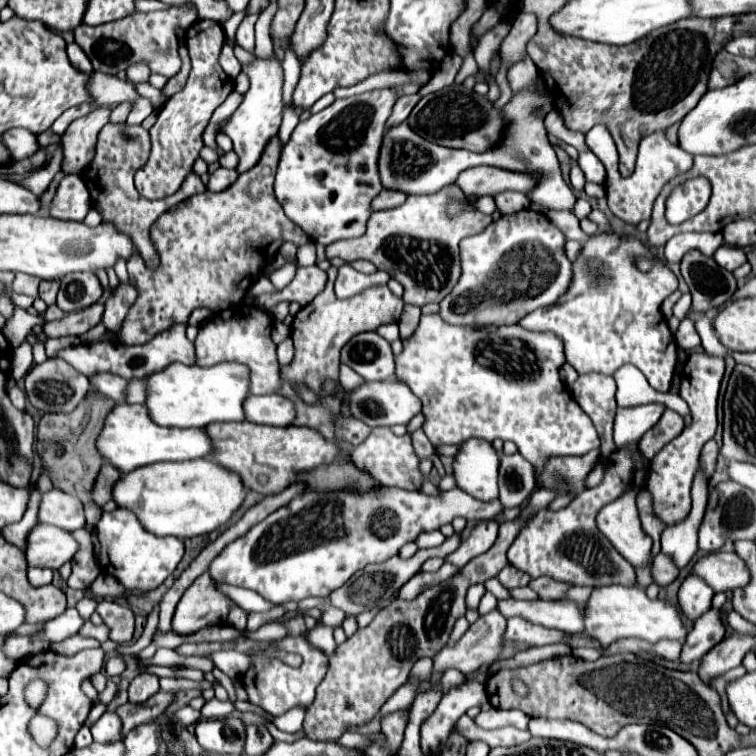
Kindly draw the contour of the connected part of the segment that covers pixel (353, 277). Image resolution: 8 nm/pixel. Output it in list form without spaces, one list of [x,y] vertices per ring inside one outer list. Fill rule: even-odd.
[[[343,264],[339,268],[339,276],[335,280],[335,294],[339,298],[351,298],[355,294],[359,294],[361,290],[369,288],[369,286],[379,286],[379,284],[387,284],[389,282],[389,274],[387,272],[375,272],[375,274],[361,274],[355,268],[351,268],[349,264]]]

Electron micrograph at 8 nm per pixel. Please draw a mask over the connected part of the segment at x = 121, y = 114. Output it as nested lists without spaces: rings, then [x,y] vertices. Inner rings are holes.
[[[122,103],[111,111],[110,121],[113,123],[123,123],[132,109],[131,103]]]

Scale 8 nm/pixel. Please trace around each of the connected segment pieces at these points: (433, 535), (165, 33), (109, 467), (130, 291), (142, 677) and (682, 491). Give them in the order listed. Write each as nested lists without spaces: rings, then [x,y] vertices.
[[[431,530],[431,532],[423,532],[417,536],[415,544],[419,548],[433,548],[433,546],[441,546],[445,542],[445,536],[439,530]]]
[[[169,8],[169,10],[157,10],[157,12],[137,12],[135,16],[127,16],[123,20],[99,24],[99,26],[87,26],[81,24],[75,28],[75,42],[81,46],[81,50],[91,60],[93,68],[107,74],[121,74],[129,64],[145,60],[149,68],[157,74],[163,74],[167,78],[175,76],[181,68],[181,58],[177,54],[177,36],[175,28],[189,28],[197,20],[197,10],[185,10],[185,8]]]
[[[103,464],[103,468],[101,468],[101,472],[99,472],[99,476],[97,476],[97,484],[95,484],[95,488],[93,488],[93,498],[95,498],[95,502],[99,504],[99,506],[103,506],[103,504],[107,504],[109,500],[111,500],[111,496],[109,496],[109,492],[111,492],[111,488],[117,484],[117,480],[121,478],[121,472],[113,466],[113,464]]]
[[[119,284],[119,288],[113,292],[113,296],[109,296],[107,304],[105,304],[105,314],[103,314],[103,324],[111,334],[117,334],[131,304],[135,304],[137,300],[137,292],[133,286],[123,286]]]
[[[139,674],[129,684],[129,702],[141,704],[159,690],[159,678],[151,674]]]
[[[691,354],[687,364],[685,364],[685,374],[681,380],[681,398],[689,404],[691,408],[691,426],[687,426],[681,436],[671,440],[653,460],[651,460],[651,472],[647,478],[647,488],[653,494],[653,508],[655,514],[665,522],[665,524],[677,524],[683,518],[687,518],[691,510],[691,482],[693,474],[697,470],[697,458],[701,454],[703,444],[715,436],[717,430],[717,396],[719,396],[719,386],[725,370],[725,360],[715,358],[709,354]]]

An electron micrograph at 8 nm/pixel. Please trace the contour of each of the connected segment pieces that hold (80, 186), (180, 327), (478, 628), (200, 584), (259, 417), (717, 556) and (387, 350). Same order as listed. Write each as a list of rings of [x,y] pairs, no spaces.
[[[69,174],[61,180],[57,194],[49,206],[49,214],[61,220],[83,220],[91,208],[91,196],[77,174]]]
[[[177,324],[177,326],[157,334],[147,344],[139,344],[139,346],[123,346],[119,342],[93,342],[89,346],[79,344],[79,346],[65,348],[57,356],[67,360],[69,364],[73,364],[79,372],[83,372],[89,378],[93,378],[93,376],[97,376],[101,372],[111,372],[111,374],[117,374],[117,376],[123,376],[123,378],[147,376],[151,372],[167,368],[173,362],[195,364],[195,346],[193,346],[193,342],[187,340],[185,328],[187,328],[185,324]]]
[[[497,608],[487,612],[487,614],[483,614],[483,616],[479,616],[477,622],[473,622],[469,626],[469,630],[461,636],[461,640],[457,644],[453,644],[453,646],[447,644],[441,652],[437,652],[437,656],[433,656],[433,674],[455,668],[455,670],[459,670],[459,672],[469,676],[469,672],[475,672],[481,666],[491,666],[497,660],[499,650],[501,650],[501,644],[503,644],[501,636],[505,632],[505,624],[507,624],[507,620]]]
[[[201,574],[179,600],[171,630],[175,634],[187,636],[209,624],[223,624],[231,606],[233,600],[223,596],[207,574]]]
[[[279,394],[267,396],[247,396],[245,418],[255,424],[269,426],[291,426],[295,422],[295,404]]]
[[[713,552],[703,556],[693,572],[707,580],[715,592],[727,592],[735,588],[745,588],[751,582],[751,572],[747,564],[735,552]]]
[[[377,332],[353,336],[341,350],[341,360],[365,380],[387,380],[395,376],[391,346]]]

